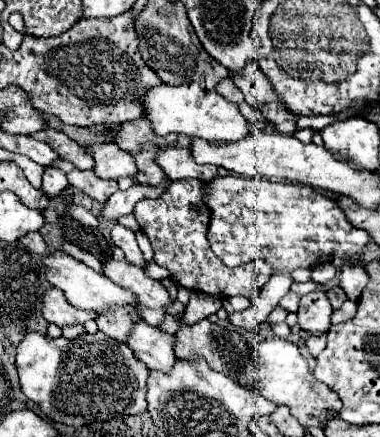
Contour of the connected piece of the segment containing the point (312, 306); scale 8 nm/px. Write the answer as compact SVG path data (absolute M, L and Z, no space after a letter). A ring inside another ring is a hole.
M313 291L301 297L299 301L299 325L301 329L319 335L331 327L331 313L333 307L329 305L329 299L323 291Z

